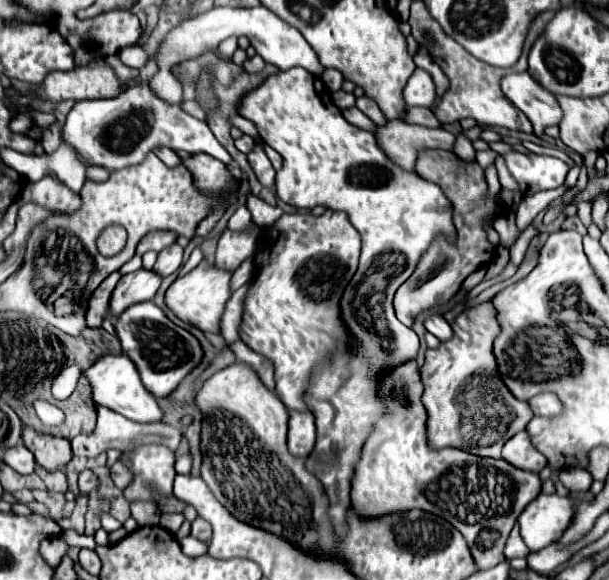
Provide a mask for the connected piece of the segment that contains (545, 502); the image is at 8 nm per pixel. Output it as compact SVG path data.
M591 492L571 494L571 498L561 498L557 494L539 494L519 516L521 538L525 540L531 552L543 550L549 544L555 544L573 516L575 498L593 498Z

